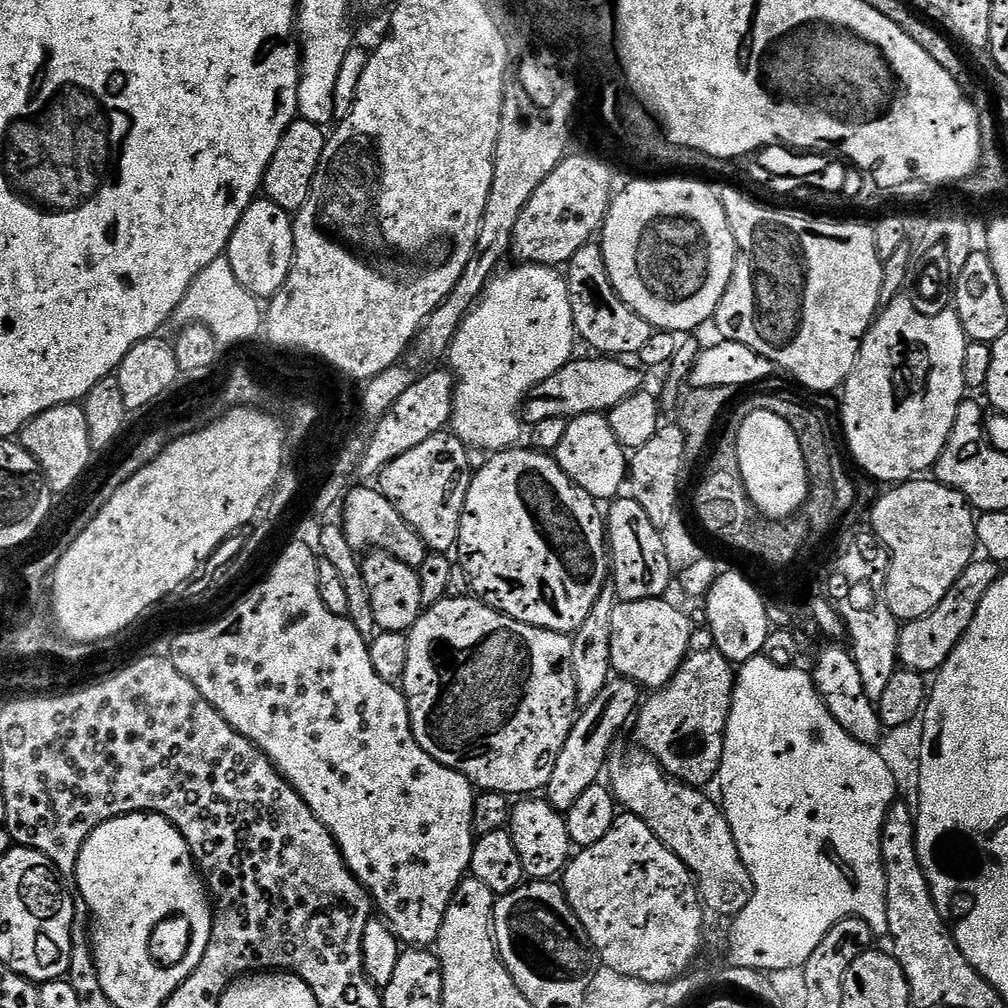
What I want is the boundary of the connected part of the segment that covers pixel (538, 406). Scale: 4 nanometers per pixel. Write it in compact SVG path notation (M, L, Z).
M573 358L558 374L542 382L530 393L524 402L522 416L529 425L541 424L550 418L568 420L573 416L585 416L591 412L607 414L626 398L636 395L645 387L645 373L639 367L631 368L631 363L620 358L592 358L579 360Z

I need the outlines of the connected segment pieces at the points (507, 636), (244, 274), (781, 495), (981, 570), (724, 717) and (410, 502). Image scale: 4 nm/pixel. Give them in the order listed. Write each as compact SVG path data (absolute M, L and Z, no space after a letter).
M454 596L445 598L425 607L417 622L407 633L408 661L402 677L402 691L408 701L408 713L412 719L412 733L437 762L447 768L468 777L477 789L485 792L503 792L509 798L520 798L525 794L536 794L539 790L547 789L550 778L554 774L554 766L558 762L558 754L566 746L566 738L572 733L574 717L577 715L576 680L572 669L572 639L566 632L551 632L538 626L530 626L526 622L518 622L510 618L505 612L492 608L479 598L465 598Z
M257 198L244 211L244 216L230 238L226 259L230 262L238 282L242 282L247 292L257 298L275 296L290 274L292 259L296 257L292 221L293 217L273 200Z
M758 410L739 421L738 428L734 432L738 471L753 506L769 520L787 521L787 516L805 507L809 494L807 464L803 460L799 438L787 422L766 410Z
M987 558L973 559L966 566L964 573L954 582L954 586L938 602L938 606L930 614L926 614L917 620L907 621L900 629L900 641L898 642L899 663L907 671L921 674L935 674L940 667L950 658L950 654L962 642L966 630L970 630L970 622L974 622L974 614L978 614L978 606L982 606L982 598L994 586L994 582L1002 575L1001 565L995 560Z
M708 646L705 652L693 651L669 684L643 701L634 720L636 732L643 751L652 753L669 776L693 786L717 779L737 675L734 664L717 647Z
M445 430L387 464L378 477L379 491L395 506L398 514L410 522L433 553L451 553L460 539L460 516L464 513L466 494L474 475L474 464L472 468L468 455L468 445Z

